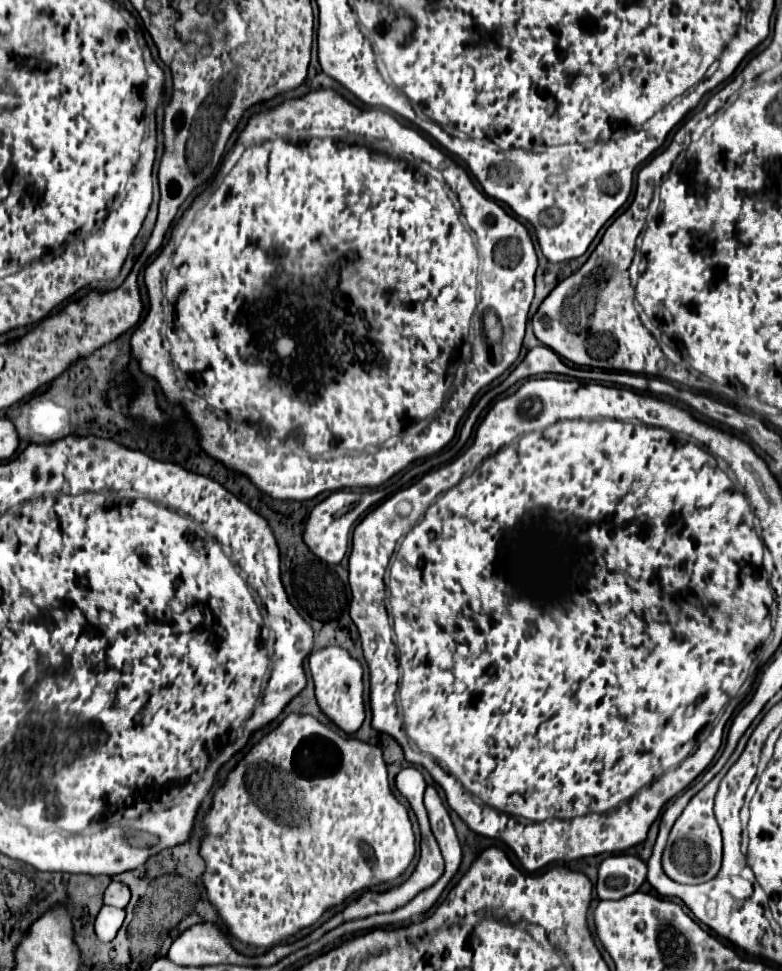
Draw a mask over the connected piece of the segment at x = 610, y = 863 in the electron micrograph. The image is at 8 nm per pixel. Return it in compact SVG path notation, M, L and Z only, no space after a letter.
M608 856L598 870L596 892L600 900L620 900L634 894L646 880L646 864L638 856Z

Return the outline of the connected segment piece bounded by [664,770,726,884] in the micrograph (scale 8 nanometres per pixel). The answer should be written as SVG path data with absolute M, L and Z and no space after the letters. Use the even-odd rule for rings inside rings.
M722 770L710 784L706 784L686 806L686 810L682 812L682 816L676 820L670 838L668 838L668 846L666 846L666 858L664 858L664 872L680 882L680 884L700 884L700 882L708 882L712 880L718 870L720 870L720 862L722 862L722 836L720 836L720 828L718 822L714 818L714 796L718 792L718 784L722 780L726 770Z

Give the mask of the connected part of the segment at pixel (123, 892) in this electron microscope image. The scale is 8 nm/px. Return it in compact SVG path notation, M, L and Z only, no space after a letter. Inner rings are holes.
M112 882L112 884L106 888L104 904L116 906L116 908L126 908L128 900L130 900L130 890L128 890L126 884L122 884L122 882Z

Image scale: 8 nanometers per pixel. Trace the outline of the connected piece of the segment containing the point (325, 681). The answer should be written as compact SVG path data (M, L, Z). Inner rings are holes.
M342 648L314 650L308 658L310 672L316 684L316 700L320 710L346 734L354 734L364 722L364 702L362 702L362 666Z

